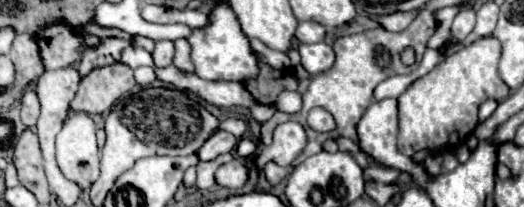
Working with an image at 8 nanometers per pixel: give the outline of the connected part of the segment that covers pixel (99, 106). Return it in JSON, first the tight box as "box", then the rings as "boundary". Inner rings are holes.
{"box":[70,62,134,114],"boundary":[[[116,62],[110,66],[94,68],[80,80],[80,88],[70,102],[70,114],[108,114],[116,100],[128,96],[134,88],[134,72],[130,66]]]}

